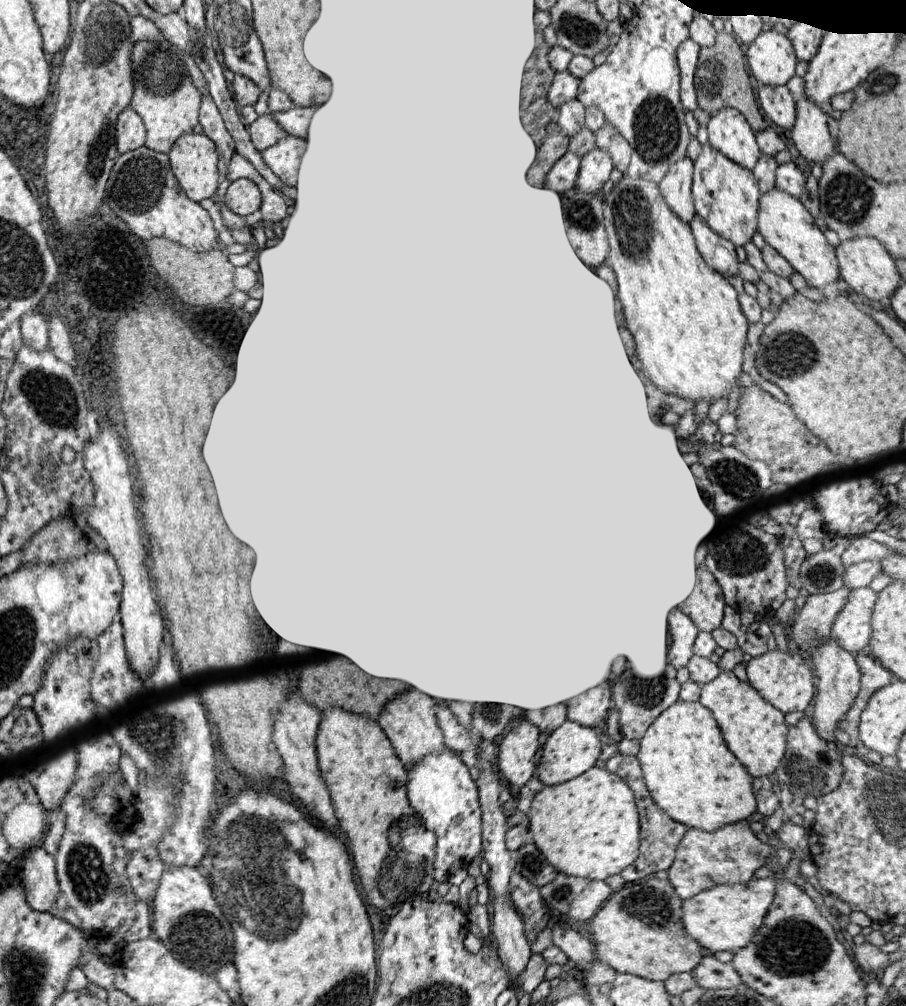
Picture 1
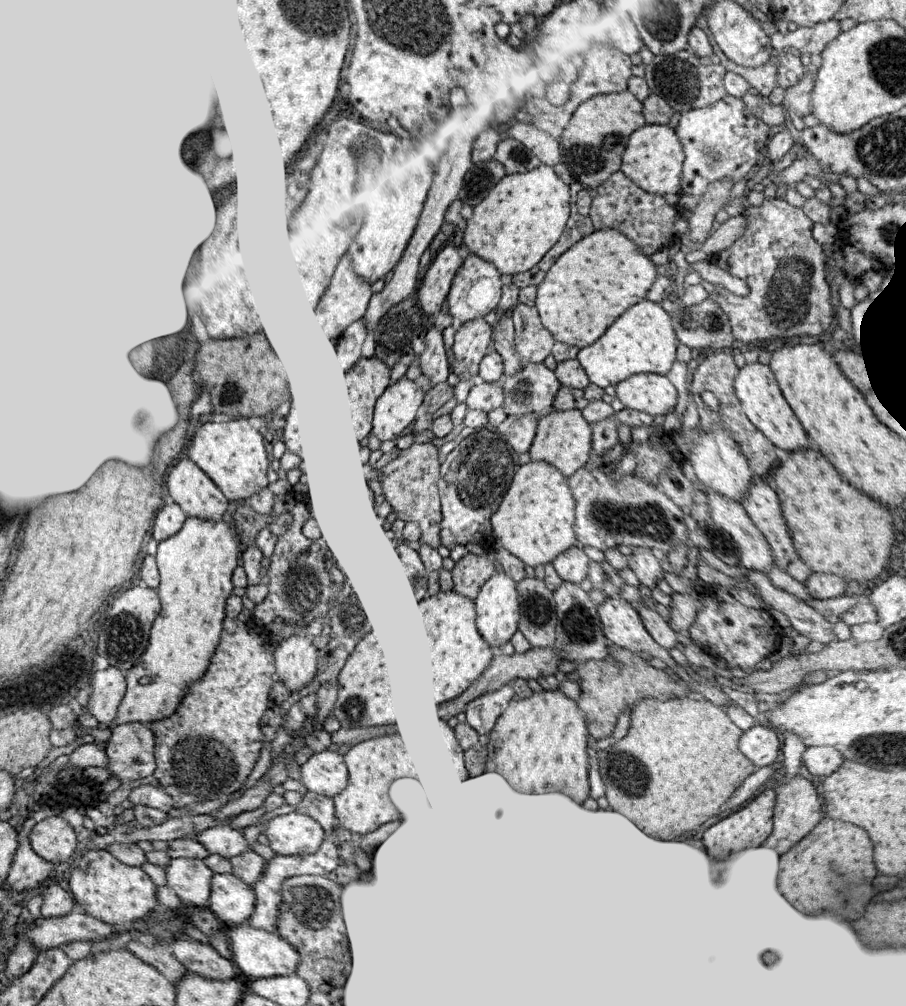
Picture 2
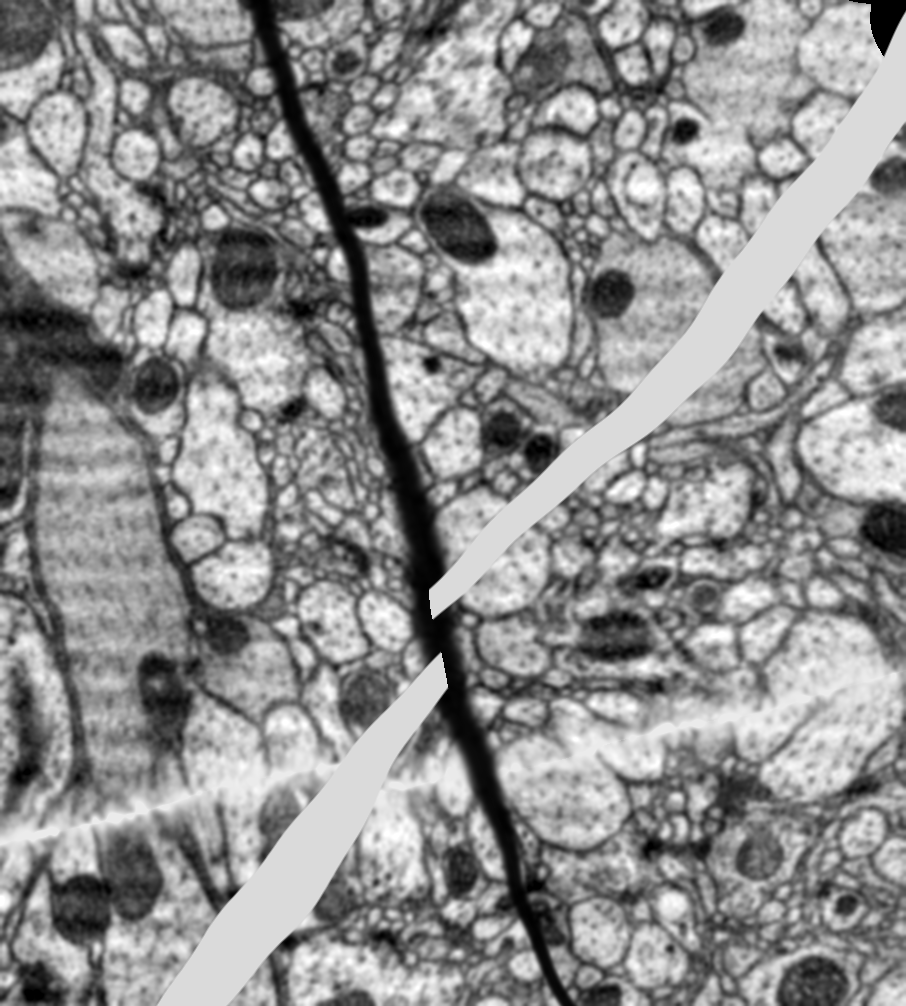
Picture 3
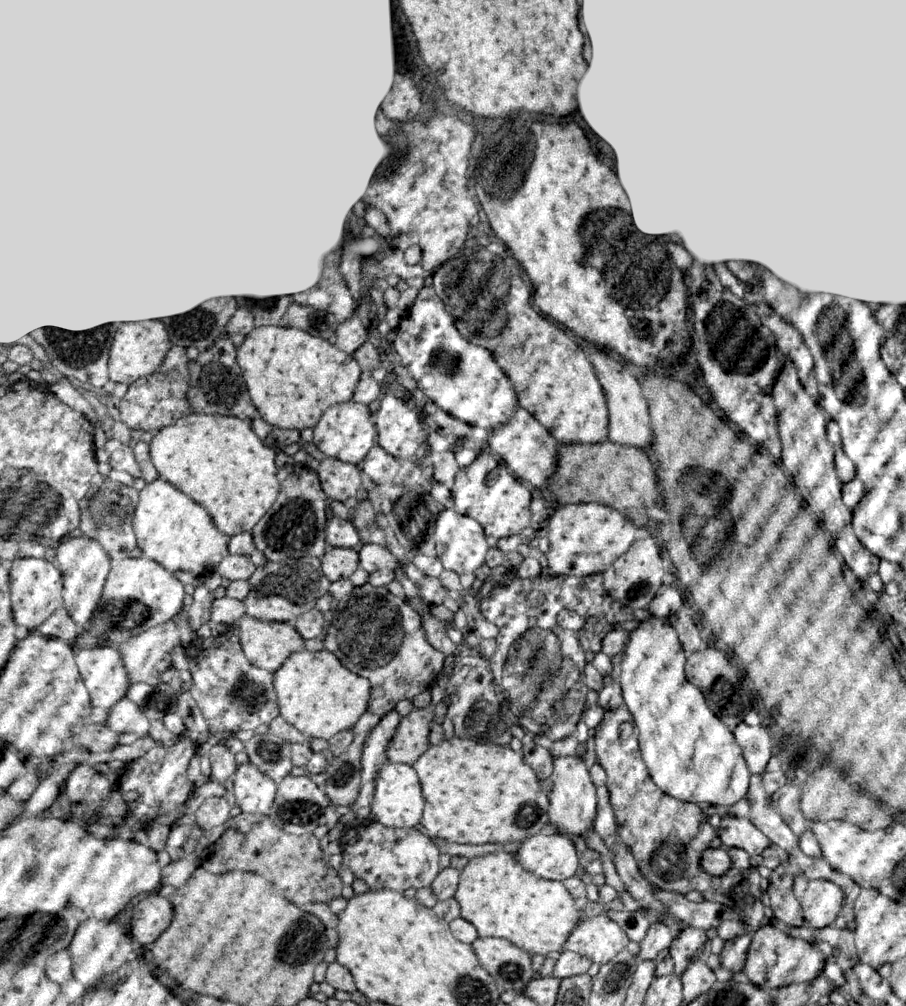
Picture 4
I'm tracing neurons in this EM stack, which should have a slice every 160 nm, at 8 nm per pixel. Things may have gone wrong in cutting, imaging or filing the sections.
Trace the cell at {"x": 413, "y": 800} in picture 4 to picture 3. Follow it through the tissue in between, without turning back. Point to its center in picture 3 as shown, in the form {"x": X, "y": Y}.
{"x": 454, "y": 446}

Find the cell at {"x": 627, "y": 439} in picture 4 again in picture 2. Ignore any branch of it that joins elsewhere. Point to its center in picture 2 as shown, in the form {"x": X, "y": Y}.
{"x": 220, "y": 236}

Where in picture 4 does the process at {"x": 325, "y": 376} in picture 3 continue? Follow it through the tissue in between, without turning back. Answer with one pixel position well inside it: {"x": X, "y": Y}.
{"x": 572, "y": 800}

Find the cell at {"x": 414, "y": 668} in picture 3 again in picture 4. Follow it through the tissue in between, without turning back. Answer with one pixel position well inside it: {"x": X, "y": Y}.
{"x": 379, "y": 466}

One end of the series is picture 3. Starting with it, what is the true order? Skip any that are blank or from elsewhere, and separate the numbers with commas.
3, 2, 1, 4

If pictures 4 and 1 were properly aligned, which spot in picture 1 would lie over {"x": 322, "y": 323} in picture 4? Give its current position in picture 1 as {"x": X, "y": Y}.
{"x": 533, "y": 864}

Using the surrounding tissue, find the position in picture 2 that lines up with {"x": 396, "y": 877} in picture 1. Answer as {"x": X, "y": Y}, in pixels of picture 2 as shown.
{"x": 356, "y": 152}

